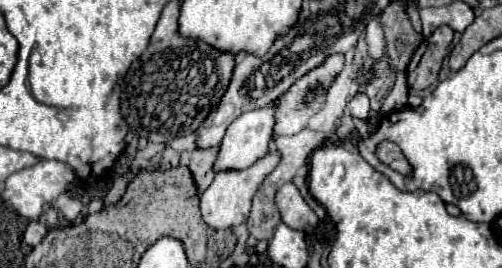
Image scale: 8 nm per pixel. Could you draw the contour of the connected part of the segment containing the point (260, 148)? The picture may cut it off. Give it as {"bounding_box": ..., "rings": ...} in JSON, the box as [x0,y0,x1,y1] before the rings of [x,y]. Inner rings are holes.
{"bounding_box":[214,102,276,172],"rings":[[[276,102],[238,116],[230,124],[230,130],[226,130],[214,170],[216,172],[218,170],[244,170],[246,166],[252,166],[258,158],[262,158],[270,150],[270,142],[272,142],[272,134],[274,134],[274,114],[276,114]]]}

